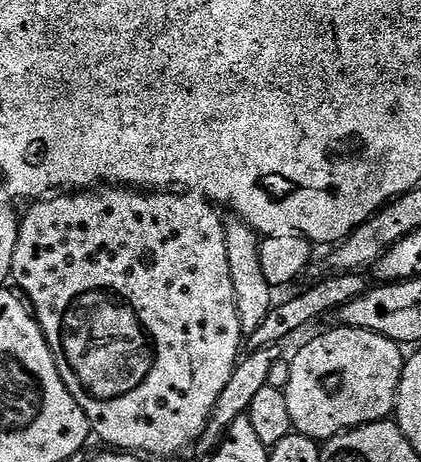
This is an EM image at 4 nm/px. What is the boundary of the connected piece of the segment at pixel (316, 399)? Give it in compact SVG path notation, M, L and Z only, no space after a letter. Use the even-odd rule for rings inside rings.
M334 327L331 333L322 333L310 341L290 361L290 378L285 389L288 412L297 432L325 443L348 429L359 429L374 421L387 420L398 404L398 388L402 378L404 353L398 342L390 341L384 335L376 335L363 329Z

